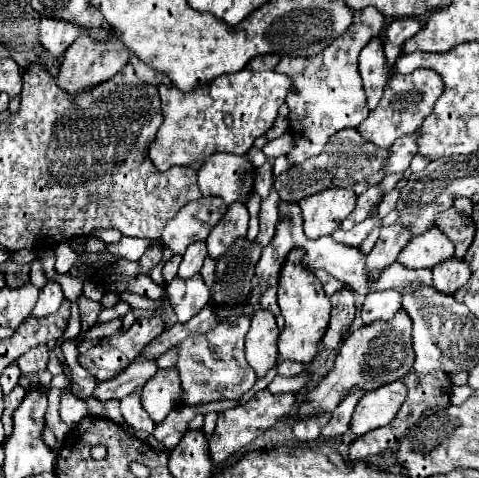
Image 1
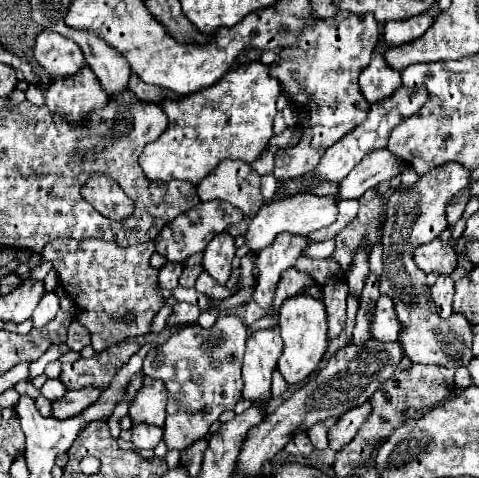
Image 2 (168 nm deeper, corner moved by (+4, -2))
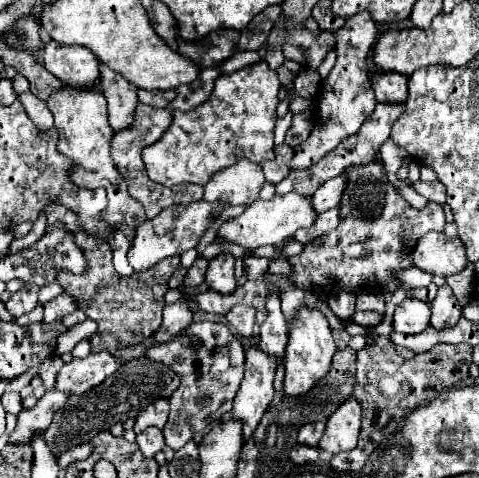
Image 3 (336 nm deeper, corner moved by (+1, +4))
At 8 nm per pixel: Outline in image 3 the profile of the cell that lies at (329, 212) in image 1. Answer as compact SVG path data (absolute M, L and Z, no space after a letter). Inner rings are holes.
M292 192L286 196L274 196L272 200L260 200L258 198L256 202L252 202L246 208L244 214L224 222L218 236L226 238L238 246L244 246L244 248L258 248L264 244L278 246L280 242L292 238L296 230L314 226L316 220L318 220L318 212L314 210L310 196L300 196L300 194Z

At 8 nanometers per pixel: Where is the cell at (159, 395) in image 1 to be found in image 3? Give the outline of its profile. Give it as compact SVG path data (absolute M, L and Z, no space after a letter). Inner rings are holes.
M160 398L158 402L146 406L138 416L136 416L136 424L134 424L134 432L140 434L144 428L148 426L156 426L156 428L164 428L168 418L168 400Z

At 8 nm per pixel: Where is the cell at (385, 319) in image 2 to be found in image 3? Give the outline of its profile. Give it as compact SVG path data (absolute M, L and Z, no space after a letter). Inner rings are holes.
M404 300L394 310L394 330L402 334L422 332L430 324L430 306L420 300Z

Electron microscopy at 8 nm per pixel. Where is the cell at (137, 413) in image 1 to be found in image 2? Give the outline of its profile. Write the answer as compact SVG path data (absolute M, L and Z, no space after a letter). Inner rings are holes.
M147 424L133 426L131 432L133 432L133 440L131 442L133 442L133 446L137 450L153 450L163 438L163 430L161 428L147 426Z

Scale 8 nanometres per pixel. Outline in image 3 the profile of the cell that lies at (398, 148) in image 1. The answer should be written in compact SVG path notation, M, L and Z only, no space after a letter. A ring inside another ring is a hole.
M344 172L332 180L326 180L318 188L318 192L314 192L314 196L312 196L312 204L314 204L316 212L326 212L326 210L338 206L346 184L348 184L348 174L344 174Z

